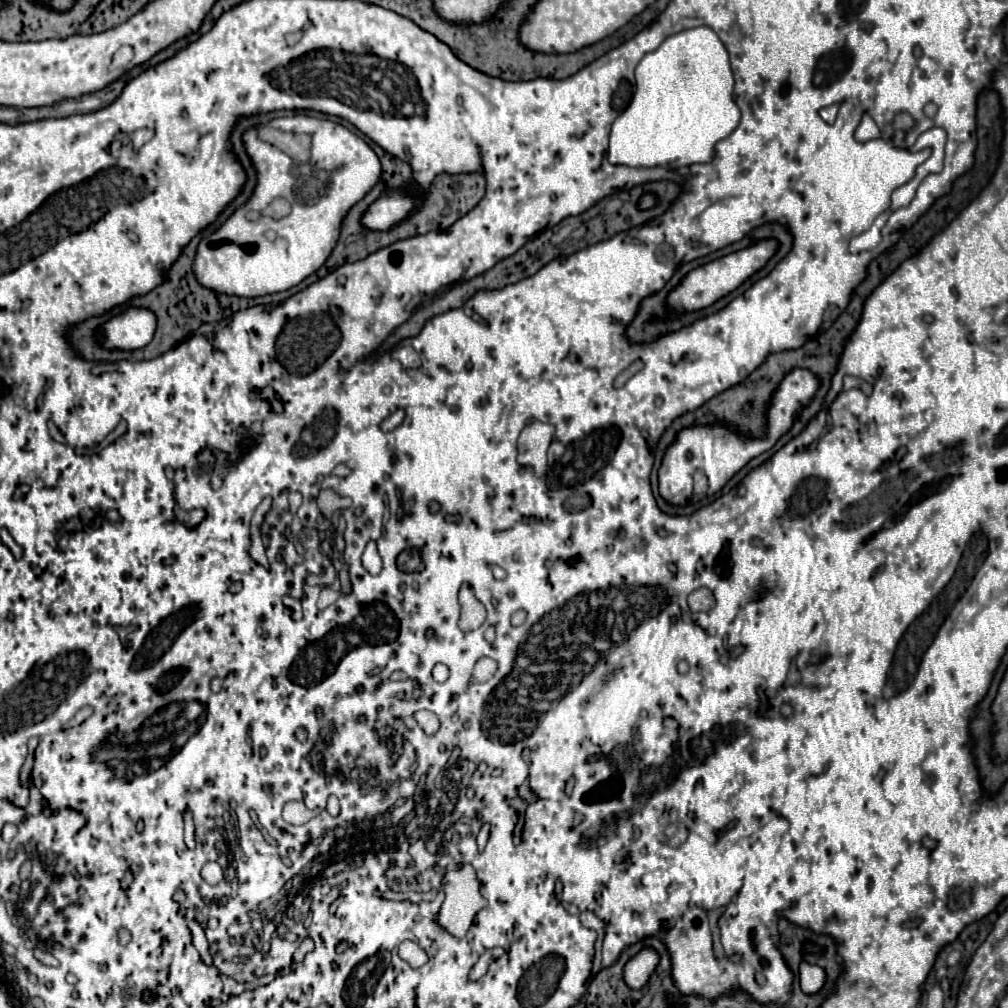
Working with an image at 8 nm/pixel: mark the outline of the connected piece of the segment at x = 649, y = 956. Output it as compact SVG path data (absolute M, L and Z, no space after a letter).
M641 948L623 966L623 980L631 990L641 990L653 976L659 964L659 952L655 948Z

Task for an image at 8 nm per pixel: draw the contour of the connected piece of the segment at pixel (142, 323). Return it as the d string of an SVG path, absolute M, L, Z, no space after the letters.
M129 308L127 312L111 318L103 326L103 346L113 350L137 350L149 344L155 334L157 318L147 308Z

